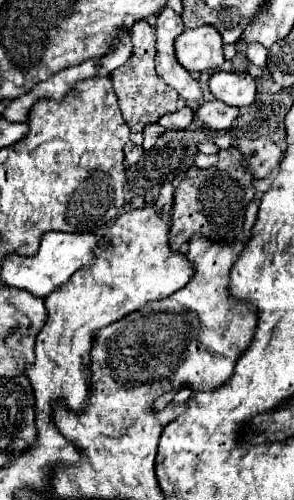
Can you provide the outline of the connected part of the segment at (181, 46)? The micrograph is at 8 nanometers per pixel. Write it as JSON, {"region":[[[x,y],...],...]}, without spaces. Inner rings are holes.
{"region":[[[213,26],[185,30],[175,40],[175,58],[187,72],[217,70],[225,64],[223,42]]]}

